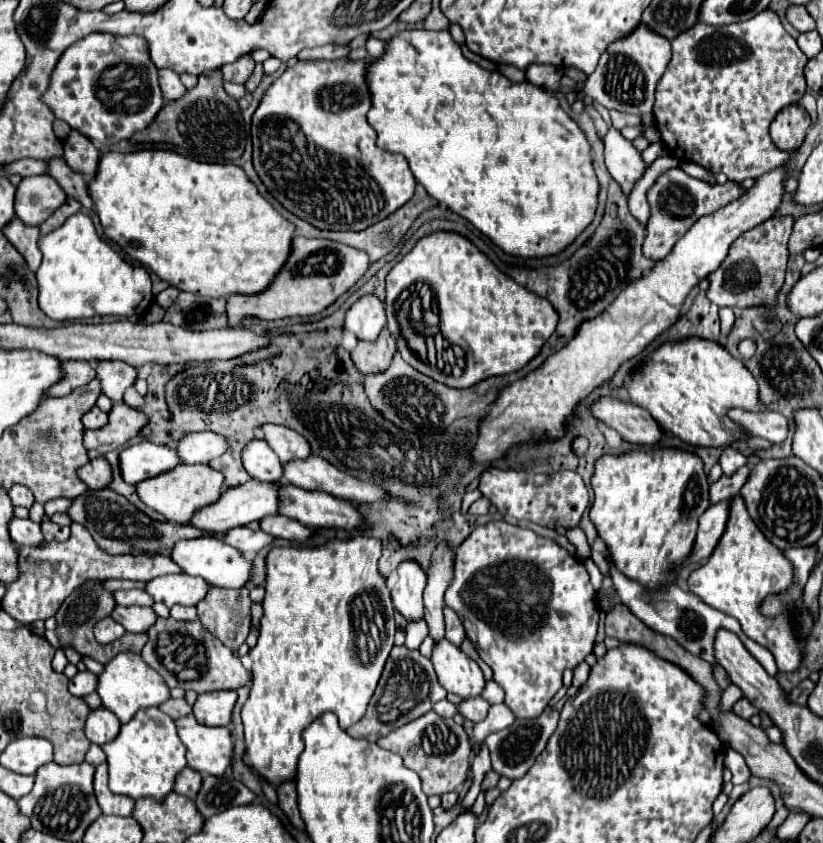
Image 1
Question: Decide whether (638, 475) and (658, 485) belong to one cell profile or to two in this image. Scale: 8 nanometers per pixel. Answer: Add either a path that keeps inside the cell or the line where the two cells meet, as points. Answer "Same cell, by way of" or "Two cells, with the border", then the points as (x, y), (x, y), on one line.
Same cell, by way of (649, 479)

